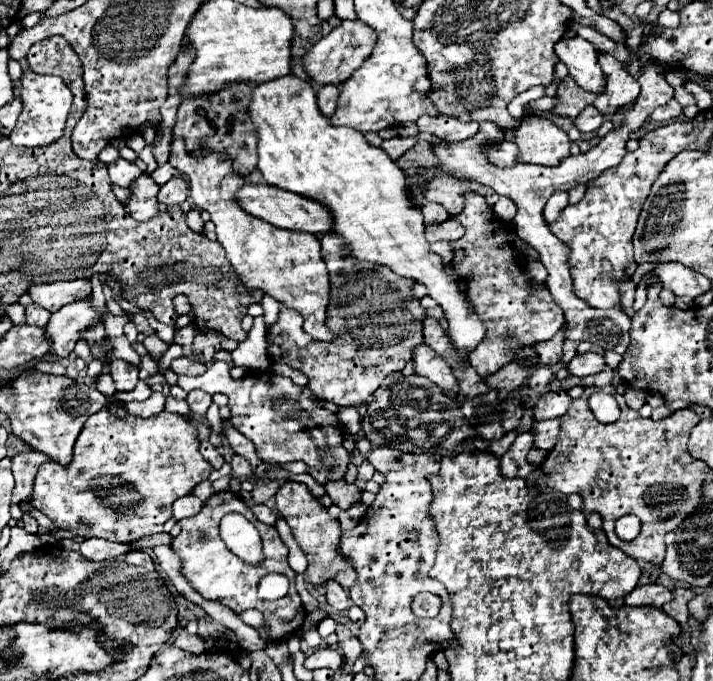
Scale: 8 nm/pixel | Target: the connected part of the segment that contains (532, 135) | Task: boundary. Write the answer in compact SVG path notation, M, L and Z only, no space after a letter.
M528 111L516 127L514 141L520 147L520 163L540 163L540 165L558 165L564 157L570 155L568 135L556 127L546 117Z

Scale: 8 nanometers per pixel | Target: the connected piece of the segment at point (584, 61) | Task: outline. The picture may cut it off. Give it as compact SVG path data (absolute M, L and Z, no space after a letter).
M564 37L556 43L558 59L568 67L570 77L586 91L598 93L604 89L604 73L598 65L598 53L592 43L582 37Z

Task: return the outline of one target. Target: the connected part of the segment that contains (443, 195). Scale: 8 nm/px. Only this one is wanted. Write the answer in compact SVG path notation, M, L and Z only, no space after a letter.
M432 173L430 179L426 181L426 199L444 205L450 215L462 213L462 209L464 209L464 193L466 191L474 191L474 193L484 195L490 205L494 205L498 201L498 195L492 189L470 183L470 181L454 179L452 175L446 175L446 173L442 173L442 175Z

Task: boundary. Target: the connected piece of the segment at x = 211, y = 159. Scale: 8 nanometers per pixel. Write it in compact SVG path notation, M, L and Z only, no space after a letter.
M180 139L170 141L170 165L174 165L182 175L188 177L190 181L190 197L194 201L194 205L200 211L208 211L212 217L212 223L216 225L216 235L218 241L222 243L222 247L226 249L226 257L232 263L234 271L238 273L240 281L250 287L250 289L262 289L266 295L272 295L276 301L286 303L286 307L296 309L302 317L304 317L304 329L310 337L318 339L318 341L332 341L334 335L324 327L324 319L326 319L326 307L328 307L328 271L326 271L326 263L320 257L320 241L316 235L312 233L294 233L294 231L286 231L286 229L278 229L254 215L248 215L238 199L236 193L238 189L244 185L244 177L238 175L232 167L232 159L226 153L218 153L218 151L206 151L202 157L196 157L194 153L186 151L186 143L182 143Z

